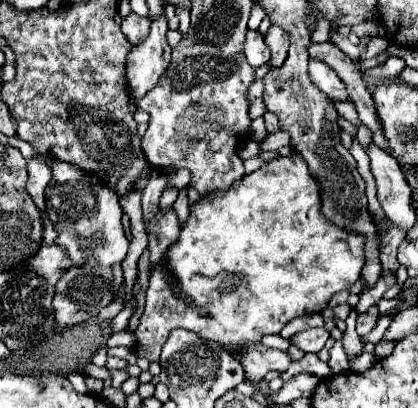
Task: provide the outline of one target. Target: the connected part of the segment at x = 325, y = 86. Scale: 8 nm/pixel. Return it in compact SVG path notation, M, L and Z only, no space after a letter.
M309 58L309 78L329 98L347 100L347 90L343 86L343 80L339 80L335 70L331 70L323 60Z

